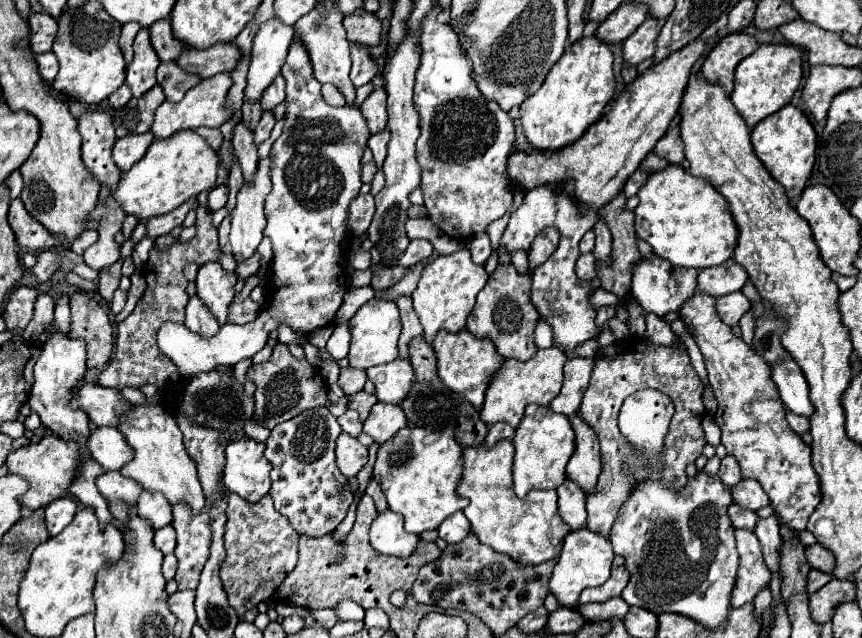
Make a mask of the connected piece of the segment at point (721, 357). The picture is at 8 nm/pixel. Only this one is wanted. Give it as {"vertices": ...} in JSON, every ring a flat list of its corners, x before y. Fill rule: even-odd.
{"vertices":[[698,290,678,314,684,324,692,328,692,336,704,356,708,378,718,400,714,418,722,430,722,444,728,454,736,456,742,478,754,478,762,484,782,524,796,532,806,530,808,516,820,502,820,480,812,468,810,446,788,428,786,408,772,384,766,360,724,326,716,314,716,298]]}

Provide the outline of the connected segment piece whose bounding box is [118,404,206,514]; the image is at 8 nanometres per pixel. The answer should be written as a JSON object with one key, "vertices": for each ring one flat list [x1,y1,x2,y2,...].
{"vertices":[[132,406,130,414,122,416,118,430,124,434,128,444,134,448,134,460,120,470,120,474,134,478,146,490,162,492,170,504,188,504,194,514,200,514,206,506,206,498,198,480,196,464,184,448,182,432,176,420,160,406]]}

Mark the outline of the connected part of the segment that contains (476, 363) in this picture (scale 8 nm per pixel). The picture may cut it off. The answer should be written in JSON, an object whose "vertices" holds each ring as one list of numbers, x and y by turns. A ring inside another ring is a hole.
{"vertices":[[440,330,432,346,438,356,438,374,444,380,444,384,448,384,448,388,452,388,458,396,464,396,468,402,472,402,476,410,480,410,492,376,504,364,504,358,496,352,496,346,492,344,492,340,476,338,468,330,460,330,456,334,448,330]]}

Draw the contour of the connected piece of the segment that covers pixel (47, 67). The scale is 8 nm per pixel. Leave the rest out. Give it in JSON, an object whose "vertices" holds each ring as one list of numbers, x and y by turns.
{"vertices":[[46,52,46,54,38,54,36,56,36,64,38,64,38,72,40,72,40,78,48,84,54,82,56,78,56,72,58,72,58,60,54,56,54,52]]}

